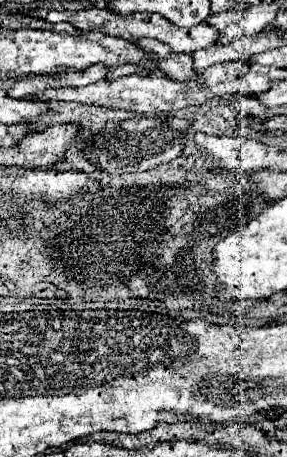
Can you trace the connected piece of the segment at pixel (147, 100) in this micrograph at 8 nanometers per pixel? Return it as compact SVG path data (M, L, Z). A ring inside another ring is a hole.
M216 63L204 73L200 73L198 79L192 81L176 81L164 75L128 75L118 77L114 81L102 79L98 83L86 85L86 87L58 87L48 89L44 93L38 93L34 97L28 97L30 101L78 101L78 103L92 103L92 105L105 106L110 109L121 109L137 112L143 115L160 113L164 111L177 111L190 107L190 105L202 105L210 97L224 97L230 93L236 93L244 87L244 77L248 77L248 65L246 63ZM242 85L242 87L238 87Z

